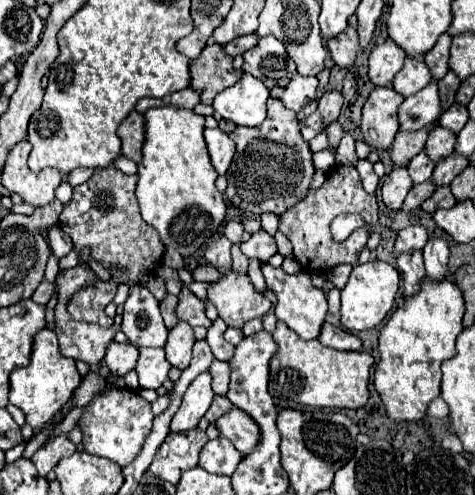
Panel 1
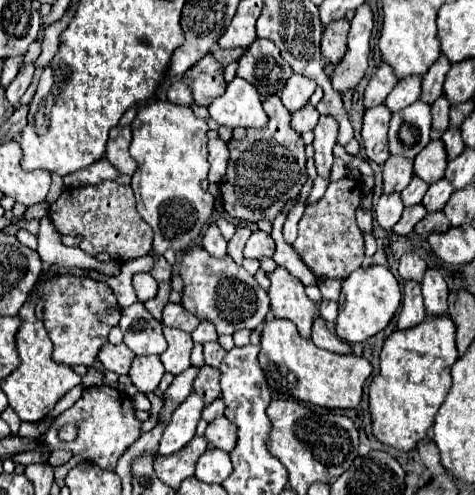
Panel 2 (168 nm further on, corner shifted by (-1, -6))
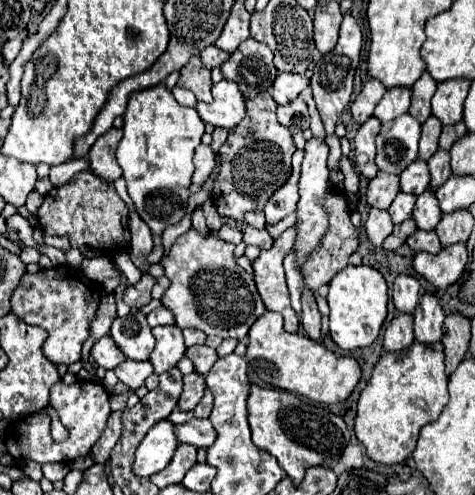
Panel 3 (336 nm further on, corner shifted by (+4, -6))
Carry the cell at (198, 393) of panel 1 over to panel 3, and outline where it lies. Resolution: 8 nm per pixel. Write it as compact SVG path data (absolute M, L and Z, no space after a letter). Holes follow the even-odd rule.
M161 420L147 432L147 436L137 446L133 474L137 474L139 478L149 478L169 464L177 448L173 428L175 426L169 420Z

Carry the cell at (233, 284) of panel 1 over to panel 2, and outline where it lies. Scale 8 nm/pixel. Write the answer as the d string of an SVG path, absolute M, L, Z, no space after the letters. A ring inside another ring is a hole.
M194 246L182 258L180 276L184 280L182 306L200 320L212 322L220 336L234 334L242 328L256 330L270 310L268 294L258 286L254 276L248 274L230 256L214 258L202 246Z

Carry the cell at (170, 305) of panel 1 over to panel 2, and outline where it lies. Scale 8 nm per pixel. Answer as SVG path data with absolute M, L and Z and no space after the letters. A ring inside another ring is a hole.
M156 294L156 298L152 298L152 300L146 302L148 312L150 312L158 322L162 322L162 310L164 310L164 306L168 304L168 296L170 296L170 294Z

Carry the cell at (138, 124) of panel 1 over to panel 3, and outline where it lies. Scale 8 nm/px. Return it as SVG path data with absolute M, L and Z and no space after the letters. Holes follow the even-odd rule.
M111 128L101 138L97 138L97 142L89 150L89 168L105 182L115 182L117 178L121 178L121 168L115 160L115 148L121 136L121 130Z

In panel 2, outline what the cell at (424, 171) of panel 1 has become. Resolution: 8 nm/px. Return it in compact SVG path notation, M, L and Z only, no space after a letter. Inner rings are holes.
M414 176L412 182L402 190L402 200L404 200L404 204L406 204L406 206L414 206L414 204L422 202L426 190L428 190L428 184L422 182L418 176Z

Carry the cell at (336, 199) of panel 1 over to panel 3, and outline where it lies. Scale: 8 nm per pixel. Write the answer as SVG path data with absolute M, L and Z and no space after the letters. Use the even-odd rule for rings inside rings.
M329 192L327 194L327 202L325 208L329 212L329 232L323 236L321 244L315 248L313 254L309 254L305 266L303 266L303 276L305 276L305 284L317 292L319 286L327 284L337 272L341 272L347 266L349 256L357 250L359 238L357 238L357 228L351 224L349 220L349 206L343 194L339 192Z

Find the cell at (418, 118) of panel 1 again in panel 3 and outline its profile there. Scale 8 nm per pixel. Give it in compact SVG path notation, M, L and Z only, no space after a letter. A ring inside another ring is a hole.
M411 114L385 122L377 134L377 168L381 172L399 176L417 158L419 136L421 124Z

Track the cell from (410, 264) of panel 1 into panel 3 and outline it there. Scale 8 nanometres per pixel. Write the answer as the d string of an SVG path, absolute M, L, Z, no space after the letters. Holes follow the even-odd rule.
M399 314L385 330L383 348L385 352L403 352L413 342L413 318L409 314Z

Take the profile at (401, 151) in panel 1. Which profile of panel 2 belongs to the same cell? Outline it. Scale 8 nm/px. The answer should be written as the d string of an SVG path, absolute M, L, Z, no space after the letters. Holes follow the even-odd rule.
M390 156L382 166L384 176L384 192L400 192L406 184L410 184L414 174L414 160L402 156Z

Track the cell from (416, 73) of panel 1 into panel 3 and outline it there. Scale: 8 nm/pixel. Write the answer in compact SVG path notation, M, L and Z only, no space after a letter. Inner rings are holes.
M409 88L387 90L385 96L381 98L381 102L377 104L373 116L379 122L389 122L389 120L405 114L409 110L409 102L411 102L411 90Z

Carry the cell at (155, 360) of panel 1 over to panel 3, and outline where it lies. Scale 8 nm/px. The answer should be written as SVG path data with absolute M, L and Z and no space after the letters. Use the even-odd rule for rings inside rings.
M125 360L123 364L119 364L117 368L113 368L115 376L127 384L131 390L137 390L139 386L145 384L147 376L153 374L153 366L149 360L145 362L135 362L135 360Z

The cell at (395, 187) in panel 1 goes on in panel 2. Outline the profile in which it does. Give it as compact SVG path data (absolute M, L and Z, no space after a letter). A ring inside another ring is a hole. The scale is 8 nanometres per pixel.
M382 194L382 198L378 200L378 206L374 210L378 224L384 230L390 230L402 216L404 206L402 206L402 198L400 194Z

